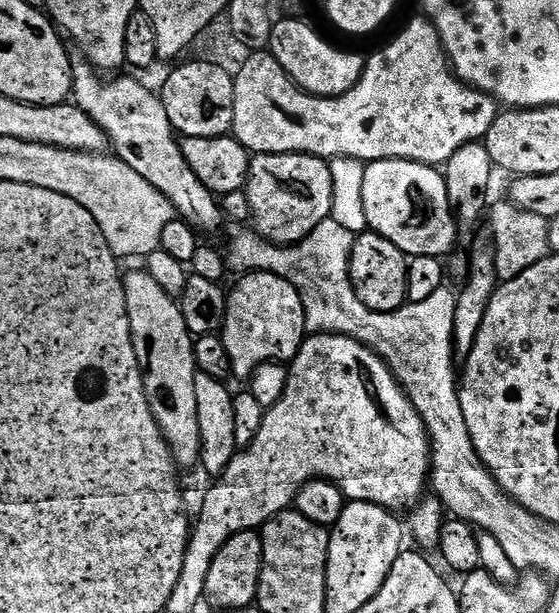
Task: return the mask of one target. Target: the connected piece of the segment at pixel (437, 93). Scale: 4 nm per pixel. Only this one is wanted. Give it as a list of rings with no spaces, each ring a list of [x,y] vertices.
[[[426,17],[415,18],[384,50],[376,52],[372,58],[366,59],[363,67],[363,75],[359,78],[359,83],[349,92],[345,92],[338,98],[321,98],[314,94],[308,94],[302,90],[292,78],[287,75],[285,68],[270,52],[253,52],[246,61],[241,72],[234,77],[235,99],[233,100],[233,124],[231,129],[233,137],[243,145],[252,155],[260,154],[312,154],[315,158],[325,158],[336,160],[335,158],[356,158],[362,164],[380,162],[386,158],[403,158],[406,162],[424,162],[427,166],[436,168],[446,164],[462,146],[468,146],[470,142],[477,142],[486,139],[489,128],[493,128],[496,118],[501,110],[496,99],[490,94],[484,94],[482,90],[474,89],[462,82],[453,73],[453,67],[448,59],[447,52],[443,48],[443,41],[439,38],[438,31]]]

